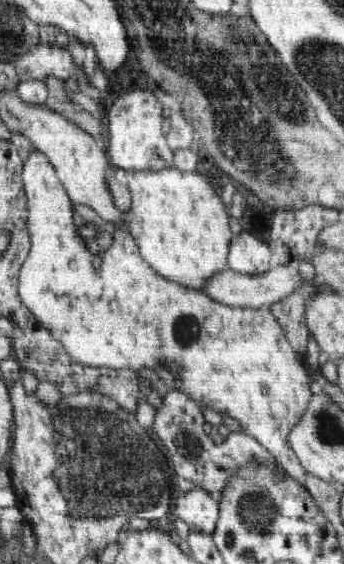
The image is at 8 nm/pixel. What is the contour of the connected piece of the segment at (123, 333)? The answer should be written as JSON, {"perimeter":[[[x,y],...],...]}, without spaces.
{"perimeter":[[[38,150],[36,152],[30,152],[26,157],[28,157],[28,161],[22,162],[22,174],[20,175],[22,175],[24,190],[27,194],[27,224],[31,248],[28,258],[26,258],[19,272],[19,296],[22,303],[28,308],[28,311],[33,314],[44,328],[47,328],[54,335],[54,338],[58,342],[62,343],[64,350],[74,358],[76,363],[88,367],[105,367],[116,370],[131,369],[137,373],[143,368],[147,368],[160,376],[168,390],[179,390],[194,400],[195,404],[199,407],[210,406],[218,414],[227,414],[230,418],[238,420],[238,424],[240,424],[244,433],[257,439],[263,447],[266,447],[276,457],[276,460],[281,463],[281,468],[290,477],[306,487],[306,470],[302,467],[302,463],[298,460],[294,449],[290,447],[288,434],[290,434],[292,426],[296,426],[304,414],[306,407],[309,405],[314,388],[311,376],[309,375],[310,373],[304,364],[298,360],[297,354],[286,338],[278,319],[266,307],[261,307],[260,309],[230,307],[213,300],[206,294],[194,291],[193,289],[187,289],[178,283],[160,277],[150,267],[150,264],[147,264],[141,258],[138,245],[136,245],[134,238],[129,232],[126,232],[127,230],[114,230],[114,242],[112,242],[110,248],[104,250],[104,252],[100,252],[98,256],[94,256],[90,252],[88,245],[79,238],[79,228],[74,224],[72,199],[68,197],[68,191],[66,191],[64,185],[58,180],[52,163]]]}

